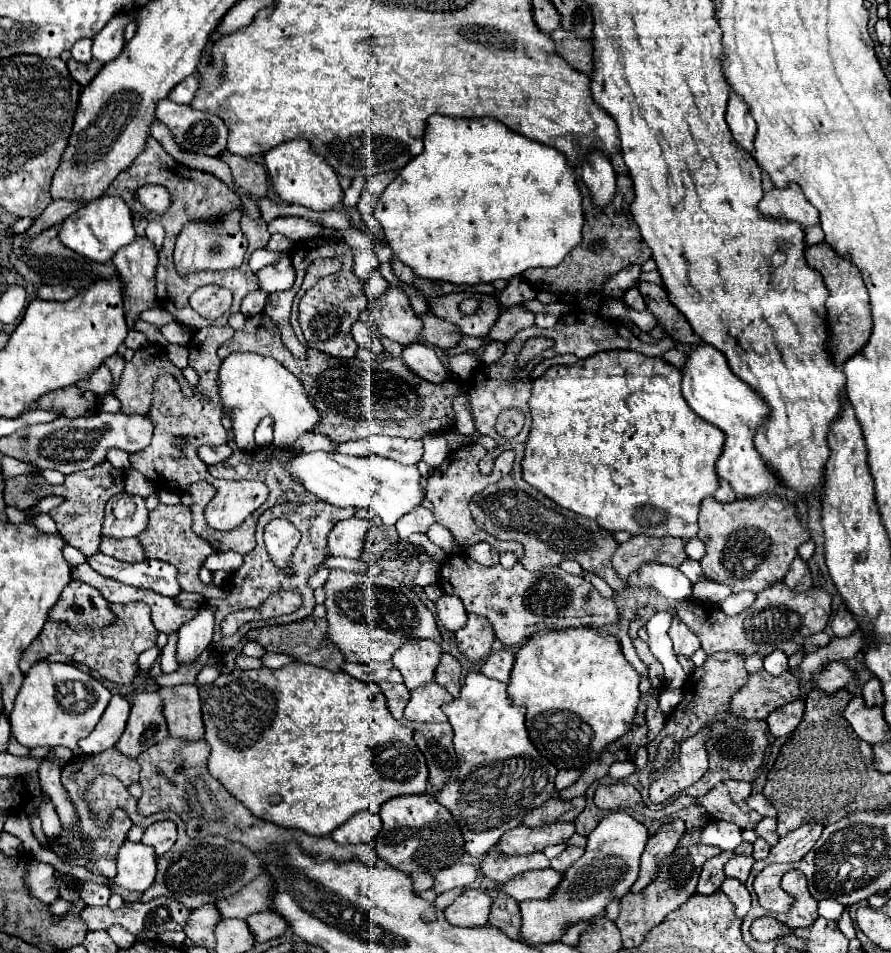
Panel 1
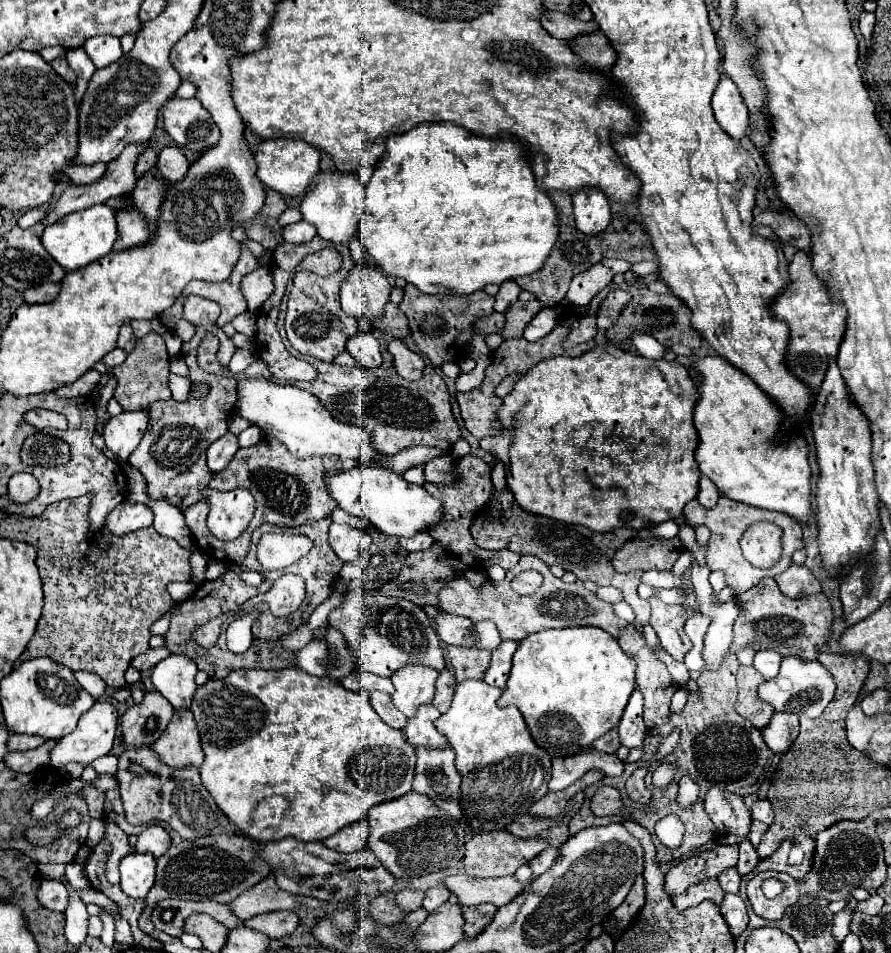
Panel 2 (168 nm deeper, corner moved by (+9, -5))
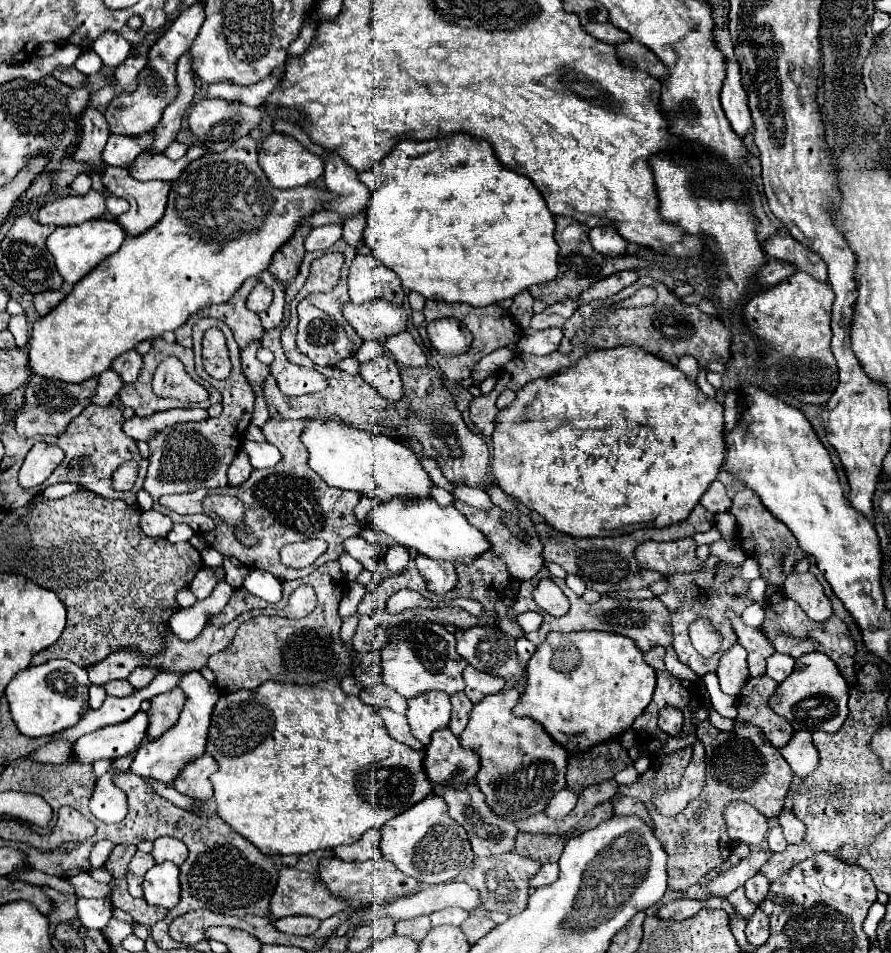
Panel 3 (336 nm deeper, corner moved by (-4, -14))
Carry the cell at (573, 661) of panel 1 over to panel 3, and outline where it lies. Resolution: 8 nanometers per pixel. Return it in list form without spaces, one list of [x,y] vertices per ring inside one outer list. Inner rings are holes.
[[[551,632],[527,664],[527,686],[513,708],[513,714],[537,720],[567,752],[585,752],[591,746],[617,738],[621,732],[629,730],[635,718],[651,702],[653,690],[655,670],[645,664],[643,652],[639,652],[629,638],[609,632],[573,632],[565,636]]]

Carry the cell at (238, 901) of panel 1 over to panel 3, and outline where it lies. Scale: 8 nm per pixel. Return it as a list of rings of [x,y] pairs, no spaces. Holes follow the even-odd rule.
[[[321,850],[321,852],[311,852],[311,854],[305,854],[299,858],[299,862],[293,866],[293,868],[283,868],[279,872],[279,882],[277,882],[277,890],[271,898],[271,904],[269,904],[269,914],[273,920],[277,918],[285,918],[285,916],[295,916],[295,914],[301,914],[301,916],[313,916],[313,918],[329,918],[337,912],[343,912],[347,906],[341,898],[333,896],[315,876],[315,870],[317,870],[317,862],[323,858],[323,856],[331,856],[333,852],[331,850]]]

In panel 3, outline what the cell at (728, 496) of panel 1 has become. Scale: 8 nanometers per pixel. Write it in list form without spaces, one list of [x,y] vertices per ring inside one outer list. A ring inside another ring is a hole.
[[[715,480],[715,482],[709,486],[709,490],[703,494],[701,506],[705,506],[705,508],[707,508],[709,512],[713,512],[713,514],[717,514],[717,512],[727,512],[729,506],[731,506],[731,498],[729,498],[727,488],[725,488],[719,480]]]

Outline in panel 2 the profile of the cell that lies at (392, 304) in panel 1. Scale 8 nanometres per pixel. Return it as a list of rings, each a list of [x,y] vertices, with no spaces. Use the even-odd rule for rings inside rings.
[[[368,261],[356,263],[340,287],[342,309],[356,319],[380,315],[380,309],[388,303],[390,289],[386,275],[376,265]]]

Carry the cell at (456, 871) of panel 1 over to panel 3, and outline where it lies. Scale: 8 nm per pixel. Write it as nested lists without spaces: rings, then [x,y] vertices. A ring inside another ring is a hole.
[[[445,908],[445,910],[439,910],[437,914],[431,914],[433,926],[441,926],[441,924],[459,926],[465,918],[469,918],[469,912],[465,912],[461,908]]]

